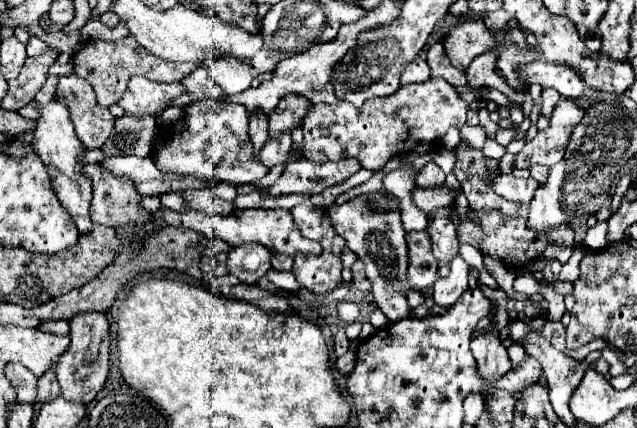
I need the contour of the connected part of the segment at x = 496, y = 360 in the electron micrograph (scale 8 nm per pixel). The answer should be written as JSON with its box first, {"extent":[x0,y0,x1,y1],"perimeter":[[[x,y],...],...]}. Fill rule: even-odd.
{"extent":[471,329,511,383],"perimeter":[[[487,329],[481,337],[473,339],[471,351],[479,365],[479,375],[487,383],[495,383],[511,369],[511,359],[507,349],[501,345],[497,329]]]}

